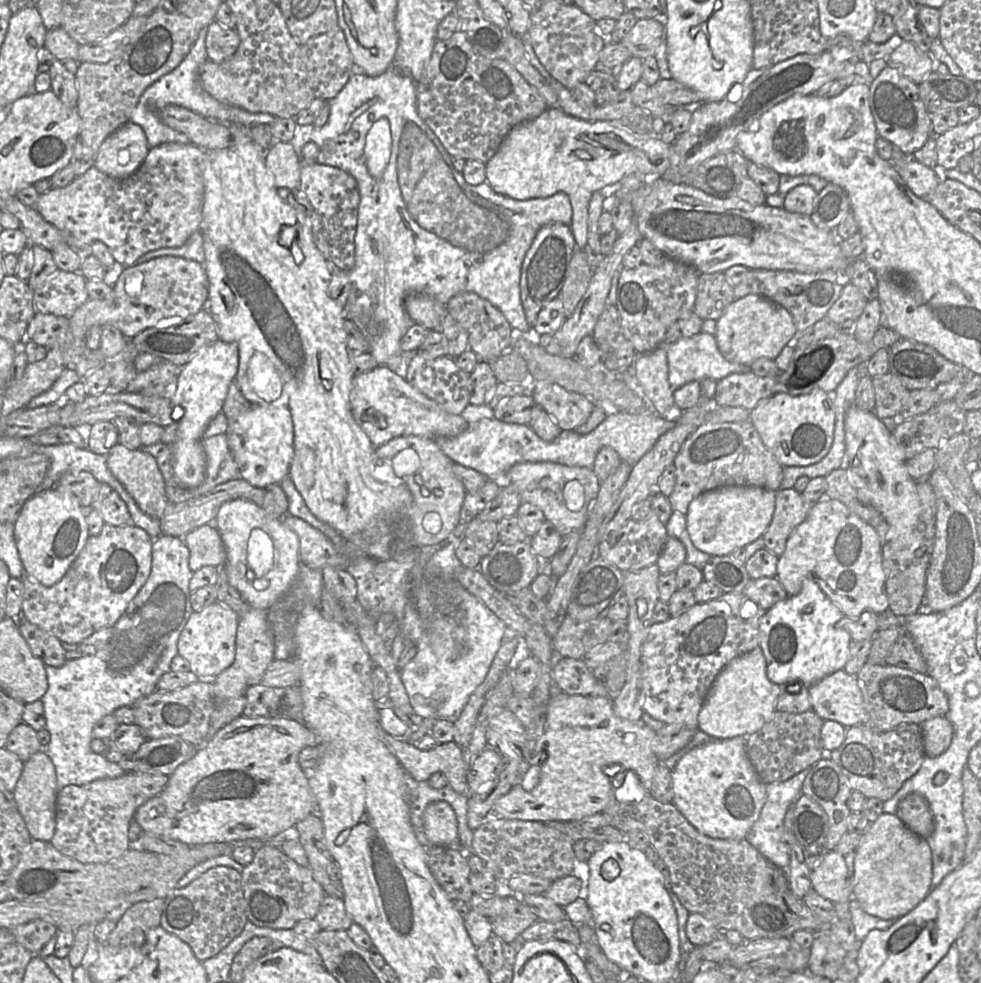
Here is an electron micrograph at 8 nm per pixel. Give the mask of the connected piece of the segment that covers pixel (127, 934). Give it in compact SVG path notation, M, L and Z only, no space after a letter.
M164 899L134 903L117 921L105 944L111 946L141 945L143 931L160 926Z

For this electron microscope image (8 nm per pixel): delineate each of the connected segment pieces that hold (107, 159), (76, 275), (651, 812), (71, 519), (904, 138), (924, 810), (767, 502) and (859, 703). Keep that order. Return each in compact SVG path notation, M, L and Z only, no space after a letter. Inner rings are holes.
M129 121L103 141L94 167L111 178L124 179L141 166L149 150L143 129Z
M59 270L33 291L36 311L70 317L88 299L87 280L80 272Z
M608 764L603 767L603 772L610 779L613 788L611 799L602 812L610 818L610 826L616 827L624 834L640 830L648 835L650 844L668 867L673 892L690 913L700 913L720 930L736 930L750 941L760 938L791 937L798 930L813 933L827 931L829 925L815 917L803 899L792 893L786 872L768 861L746 838L726 840L707 837L697 831L673 803L662 803L640 788L638 792L645 799L629 797L629 786L641 784L633 770L626 770L618 764Z
M53 487L35 493L15 520L14 537L24 572L34 581L50 587L66 574L89 538L86 511L70 492Z
M887 65L870 84L869 104L879 137L895 144L908 155L922 148L934 135L931 114L920 97L918 85L892 65Z
M910 793L897 807L896 815L918 836L927 839L935 829L935 822L929 803L919 793Z
M722 486L694 498L686 514L686 527L694 546L711 556L729 555L763 534L775 511L776 492L756 486Z
M844 669L838 670L808 687L811 710L823 720L840 723L846 728L864 725L867 721L865 697L856 676L848 674Z

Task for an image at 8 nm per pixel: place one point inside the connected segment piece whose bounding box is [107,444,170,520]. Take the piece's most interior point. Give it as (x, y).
(136, 470)

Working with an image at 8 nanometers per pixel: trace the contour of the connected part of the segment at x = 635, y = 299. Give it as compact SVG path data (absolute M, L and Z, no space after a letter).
M671 257L659 265L641 264L634 269L624 269L621 273L618 287L616 307L625 337L633 344L638 354L652 351L664 343L669 327L677 320L693 310L697 296L697 286L700 273L693 267Z

